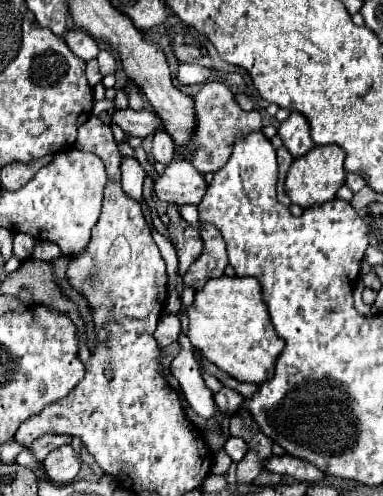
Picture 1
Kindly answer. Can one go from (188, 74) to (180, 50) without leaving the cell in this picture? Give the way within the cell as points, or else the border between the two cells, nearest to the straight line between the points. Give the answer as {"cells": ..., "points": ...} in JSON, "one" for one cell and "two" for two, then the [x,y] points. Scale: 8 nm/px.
{"cells":"two","points":[[179,62],[196,63],[202,66],[206,66],[206,68],[212,70]]}

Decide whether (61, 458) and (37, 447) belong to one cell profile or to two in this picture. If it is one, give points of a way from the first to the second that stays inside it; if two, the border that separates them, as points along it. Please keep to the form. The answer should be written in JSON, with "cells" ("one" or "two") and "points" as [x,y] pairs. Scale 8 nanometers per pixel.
{"cells":"two","points":[[41,463],[45,460],[45,457],[47,457],[47,455],[51,451],[53,451],[53,449],[58,449],[61,448],[63,445],[71,444]]}

